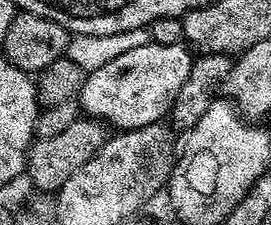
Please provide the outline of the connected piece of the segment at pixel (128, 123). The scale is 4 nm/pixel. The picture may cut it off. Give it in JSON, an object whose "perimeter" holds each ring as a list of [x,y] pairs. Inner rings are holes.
{"perimeter":[[[152,42],[137,46],[137,50],[129,50],[121,54],[121,58],[113,58],[113,62],[99,64],[86,73],[77,97],[78,107],[82,111],[84,108],[90,119],[106,122],[115,130],[160,123],[170,113],[177,94],[181,94],[181,86],[185,86],[185,78],[189,78],[192,63],[192,49],[183,42],[175,45]]]}

